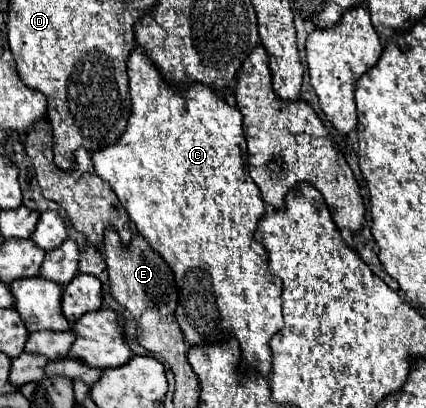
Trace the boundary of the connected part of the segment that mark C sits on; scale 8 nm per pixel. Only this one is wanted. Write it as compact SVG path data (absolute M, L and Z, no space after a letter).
M139 46L129 54L127 74L131 94L127 128L113 146L93 152L91 160L95 172L113 188L131 220L137 224L137 230L175 272L175 282L181 290L177 322L189 346L219 342L225 334L233 334L241 346L243 366L251 366L261 376L269 378L269 340L283 328L281 280L269 272L267 250L253 238L257 222L265 214L265 206L247 170L247 142L243 136L241 112L205 84L177 88L165 82L159 68Z

